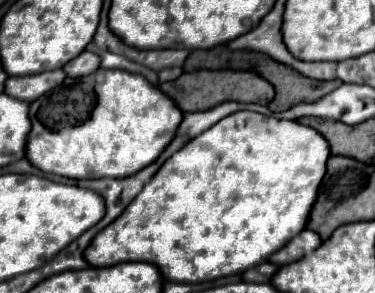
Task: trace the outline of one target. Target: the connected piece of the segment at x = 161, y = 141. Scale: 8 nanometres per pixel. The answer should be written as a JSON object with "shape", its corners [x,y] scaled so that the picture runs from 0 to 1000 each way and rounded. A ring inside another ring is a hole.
{"shape":[[[261,232],[256,246],[245,246],[235,259],[171,266],[171,280],[160,294],[149,294],[144,307],[133,307],[128,321],[107,328],[96,348],[80,355],[85,444],[80,444],[80,464],[75,464],[69,539],[96,573],[107,573],[112,587],[139,587],[139,594],[176,601],[176,608],[197,608],[197,614],[219,614],[219,608],[336,608],[336,601],[352,601],[368,580],[389,573],[395,560],[405,560],[443,512],[443,498],[469,464],[469,444],[475,444],[475,430],[480,430],[485,410],[491,410],[491,382],[475,375],[475,355],[453,328],[443,328],[427,300],[416,300],[411,287],[400,287],[384,259],[368,259],[368,253],[352,253],[352,246],[336,246],[336,239],[283,239],[283,232]]]}

